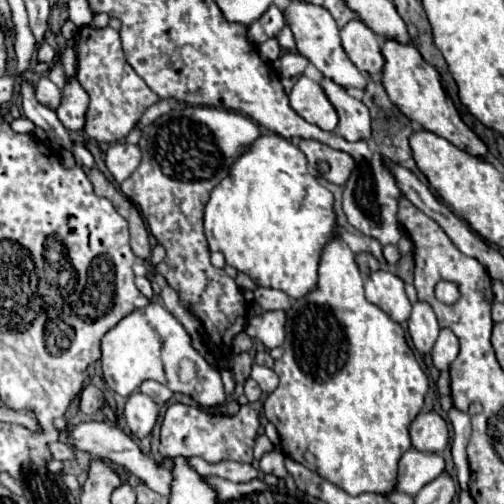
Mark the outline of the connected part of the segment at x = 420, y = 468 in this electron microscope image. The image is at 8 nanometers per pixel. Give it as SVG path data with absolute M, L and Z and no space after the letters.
M408 449L400 459L398 491L416 495L426 483L436 479L444 471L444 459L440 453L424 453Z

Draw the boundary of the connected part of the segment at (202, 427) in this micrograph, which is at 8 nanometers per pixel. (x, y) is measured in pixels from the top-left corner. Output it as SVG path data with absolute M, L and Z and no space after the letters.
M172 403L164 415L162 433L160 433L160 455L162 457L190 457L198 455L208 463L220 461L240 461L252 463L252 449L260 429L256 411L250 405L242 405L236 415L222 415L206 411L198 405Z

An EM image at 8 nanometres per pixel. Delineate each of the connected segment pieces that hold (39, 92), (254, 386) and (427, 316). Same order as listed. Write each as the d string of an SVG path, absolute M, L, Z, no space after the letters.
M42 75L36 85L36 99L48 109L56 109L62 99L62 89L56 87L46 75Z
M246 379L246 383L244 383L244 393L246 393L246 397L248 397L250 403L252 403L252 401L258 401L260 395L262 395L262 391L260 391L260 387L258 387L258 383L256 383L254 379Z
M416 301L412 305L412 315L408 319L408 331L410 331L410 337L420 353L432 351L432 347L438 339L440 327L438 327L432 307L426 301Z

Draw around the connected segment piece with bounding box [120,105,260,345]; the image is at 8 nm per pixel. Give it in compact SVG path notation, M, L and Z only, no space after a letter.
M200 105L174 109L142 131L142 163L120 185L122 193L146 217L152 235L166 249L166 257L154 265L154 273L162 275L180 293L182 305L192 309L202 321L210 341L220 341L222 345L224 331L234 331L236 335L246 327L246 301L234 279L210 263L210 249L202 225L204 207L212 187L228 175L232 163L258 137L258 123L242 113Z

